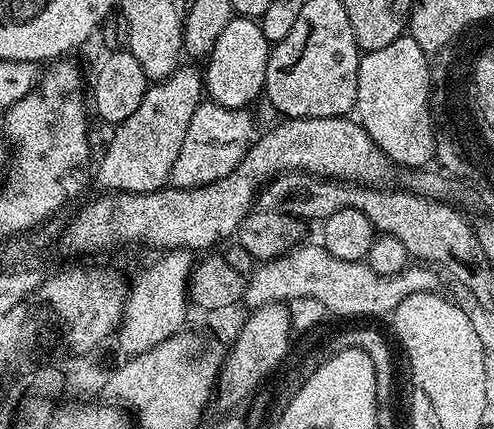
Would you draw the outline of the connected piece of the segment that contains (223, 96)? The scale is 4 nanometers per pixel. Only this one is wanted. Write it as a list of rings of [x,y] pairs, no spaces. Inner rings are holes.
[[[233,16],[232,21],[226,23],[222,35],[218,35],[218,43],[214,43],[206,58],[208,69],[203,70],[203,78],[207,96],[222,107],[248,109],[251,101],[264,92],[269,52],[270,42],[266,35],[262,35],[259,20]]]

